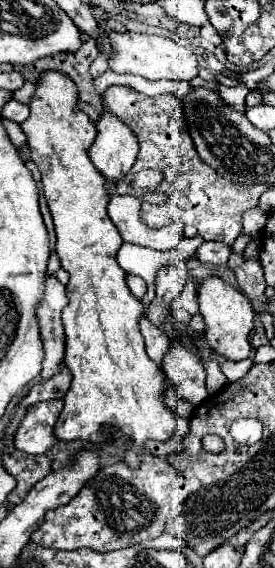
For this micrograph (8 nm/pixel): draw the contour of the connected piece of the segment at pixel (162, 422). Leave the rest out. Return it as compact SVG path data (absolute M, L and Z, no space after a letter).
M45 72L45 76L37 80L37 88L29 102L29 108L31 116L21 124L21 128L27 136L31 160L41 172L43 194L55 222L55 250L61 260L61 268L69 272L69 304L65 306L61 320L65 328L65 364L73 374L73 382L63 398L65 406L55 424L55 436L59 440L93 442L103 452L125 460L131 468L137 468L139 454L145 452L145 440L169 440L173 436L175 416L167 410L161 398L161 390L165 388L165 376L155 366L155 362L149 360L143 336L139 332L143 304L127 288L125 270L121 270L115 260L123 240L107 216L109 196L105 188L105 178L101 176L101 172L97 172L97 168L87 156L87 150L97 136L97 130L89 116L77 106L77 88L73 88L73 80L69 80L69 76L61 76L61 72Z

